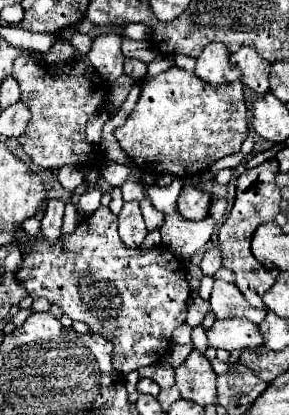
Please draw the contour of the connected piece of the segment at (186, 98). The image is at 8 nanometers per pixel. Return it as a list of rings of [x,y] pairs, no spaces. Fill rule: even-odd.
[[[179,67],[143,81],[141,97],[127,123],[115,129],[121,149],[139,171],[149,175],[171,173],[179,179],[201,175],[221,157],[237,153],[247,135],[249,123],[243,83],[233,81],[215,87]]]

